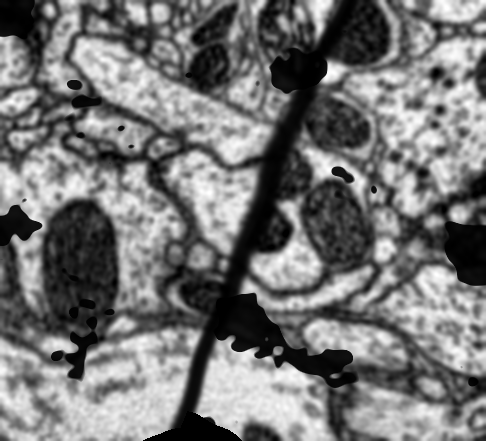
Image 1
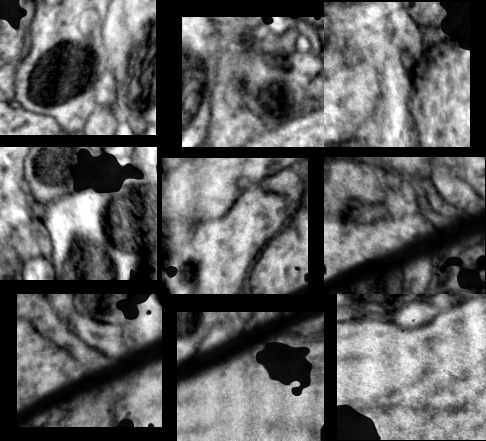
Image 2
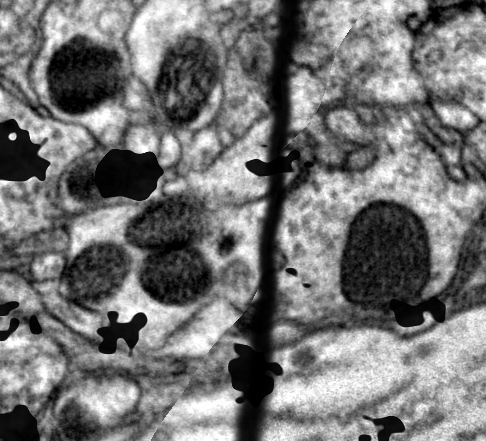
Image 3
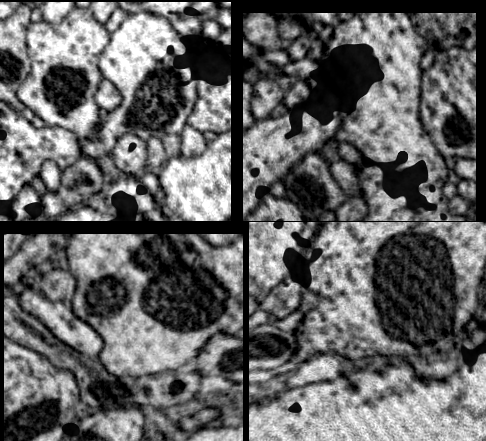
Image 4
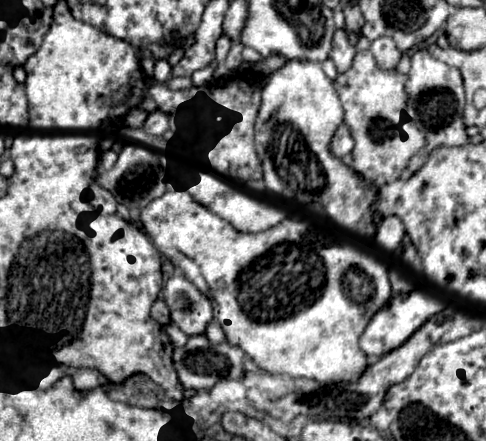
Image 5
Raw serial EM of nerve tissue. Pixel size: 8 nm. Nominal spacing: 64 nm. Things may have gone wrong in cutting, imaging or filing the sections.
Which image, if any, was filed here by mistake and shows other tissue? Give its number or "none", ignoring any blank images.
none

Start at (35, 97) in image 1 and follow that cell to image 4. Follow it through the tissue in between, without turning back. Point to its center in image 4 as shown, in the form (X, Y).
(468, 169)

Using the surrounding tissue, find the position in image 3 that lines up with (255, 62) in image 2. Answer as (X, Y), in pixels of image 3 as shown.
(265, 49)

